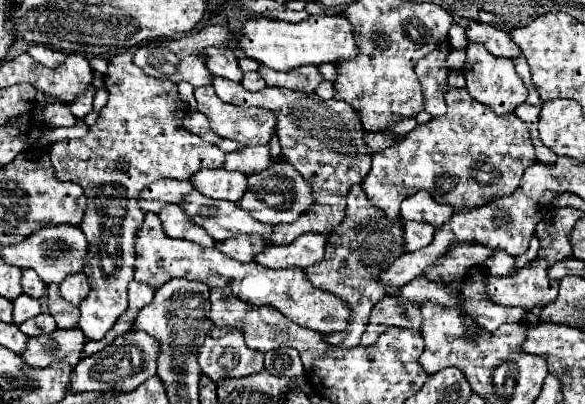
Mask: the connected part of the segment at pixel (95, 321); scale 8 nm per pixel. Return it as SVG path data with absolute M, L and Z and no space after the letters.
M119 53L109 59L109 67L105 77L105 89L109 93L109 101L99 113L99 119L93 127L89 127L87 135L81 139L63 139L51 145L49 157L55 171L55 177L59 181L71 181L83 187L85 197L89 199L89 207L85 211L81 231L87 237L87 259L89 267L97 273L85 273L91 285L91 293L87 299L79 305L81 317L79 317L79 329L85 333L85 339L99 341L105 337L109 329L113 329L115 321L125 313L127 309L127 285L133 281L133 239L137 233L137 227L141 227L141 215L137 207L137 195L147 187L149 183L157 179L177 179L185 181L193 171L199 169L223 169L225 153L211 143L201 141L197 135L189 133L183 127L183 117L187 115L189 107L181 101L177 85L165 83L161 79L147 77L141 73L141 69L133 63L131 53Z

